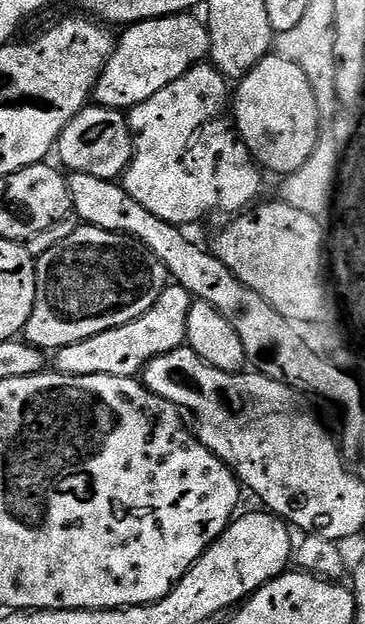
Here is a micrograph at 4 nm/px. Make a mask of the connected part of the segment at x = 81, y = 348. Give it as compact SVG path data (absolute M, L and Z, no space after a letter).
M169 283L164 293L154 302L154 306L150 306L146 314L134 318L134 322L126 322L126 326L118 326L114 330L94 334L94 338L86 338L82 342L74 342L65 348L55 349L55 371L62 373L63 376L110 374L139 377L154 358L185 347L188 339L186 318L193 303L194 297L182 285Z

